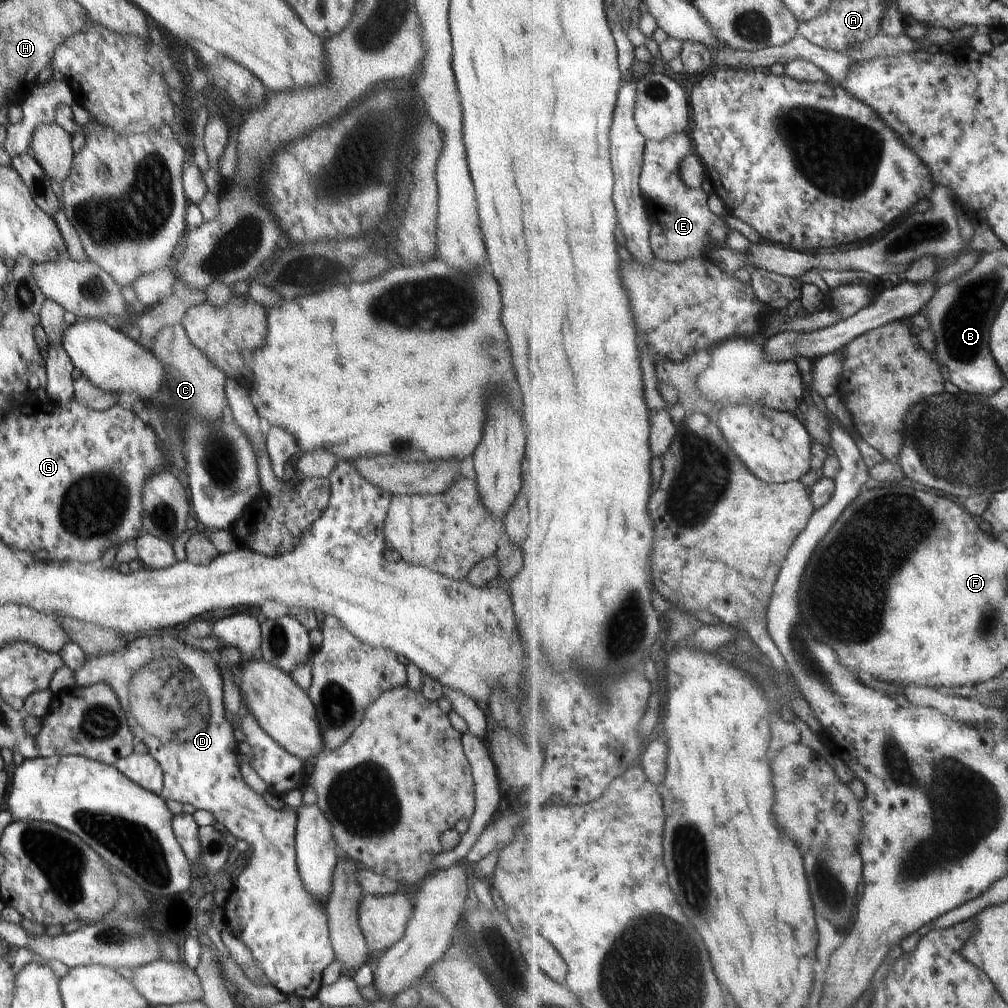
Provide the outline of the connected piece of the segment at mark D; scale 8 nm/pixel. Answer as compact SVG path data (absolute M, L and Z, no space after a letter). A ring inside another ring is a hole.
M137 635L128 639L123 651L111 654L102 655L99 657L87 657L86 662L75 672L75 681L78 687L87 687L99 682L106 682L110 685L110 688L116 693L119 704L122 710L125 712L127 723L129 724L130 730L133 732L135 738L139 738L142 743L146 746L146 751L150 753L161 766L163 770L163 792L162 796L168 800L176 800L176 802L182 802L182 804L190 804L194 806L196 810L204 809L214 815L216 826L222 828L225 831L232 832L238 840L246 840L249 842L249 847L254 848L252 850L251 858L248 866L245 870L237 872L237 876L234 882L234 889L230 896L228 906L226 906L226 918L227 918L227 929L232 929L243 941L244 944L253 952L254 958L258 961L261 966L263 976L261 979L266 981L266 985L277 988L280 992L283 992L286 996L297 996L298 998L314 998L316 993L320 990L322 984L322 971L332 964L334 959L337 958L335 955L333 946L331 945L331 938L328 928L328 915L326 914L327 904L323 903L322 899L319 899L318 895L315 895L306 884L303 883L301 874L298 870L297 863L297 852L295 849L295 830L297 827L297 813L296 809L290 806L284 806L283 809L274 809L270 807L265 801L262 795L259 795L244 779L239 767L238 761L238 742L234 739L234 733L232 725L226 719L226 711L224 709L224 701L222 698L223 694L223 679L221 672L217 666L216 657L208 651L200 651L194 649L194 647L187 646L178 642L170 636L155 636L147 637Z

